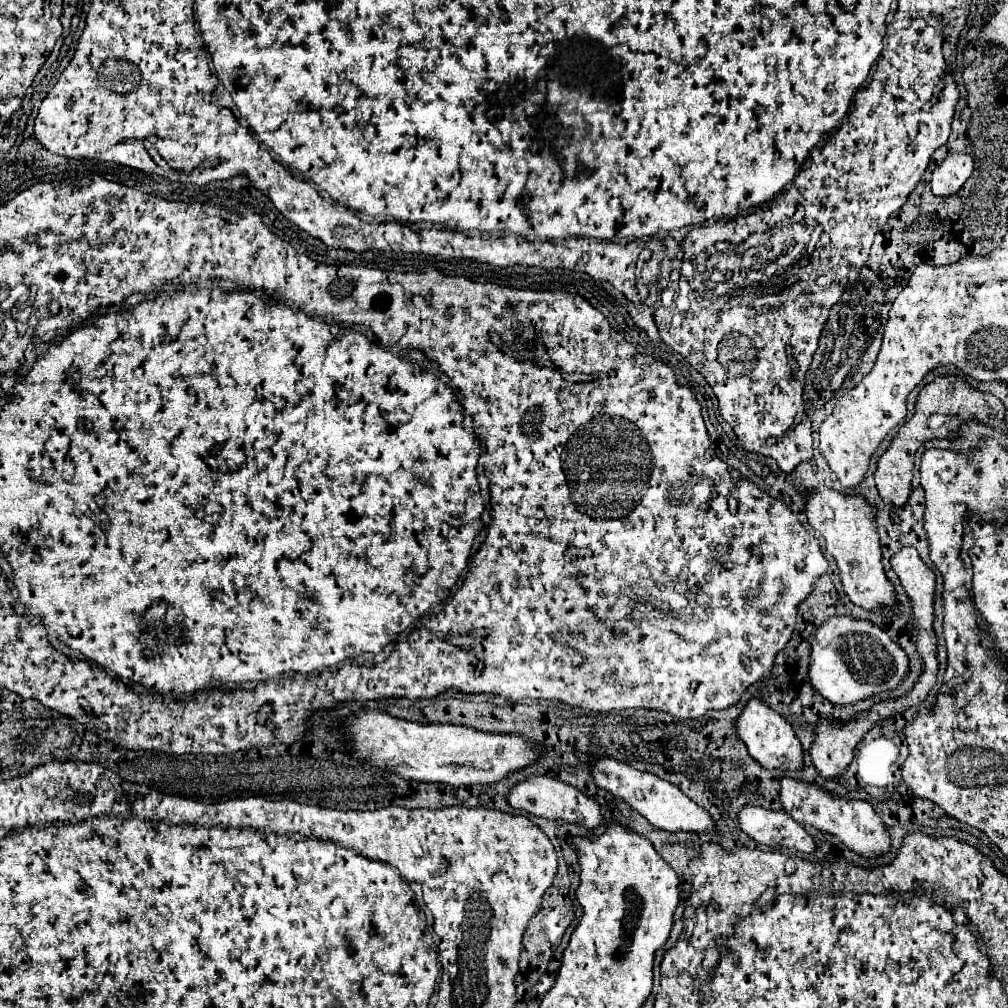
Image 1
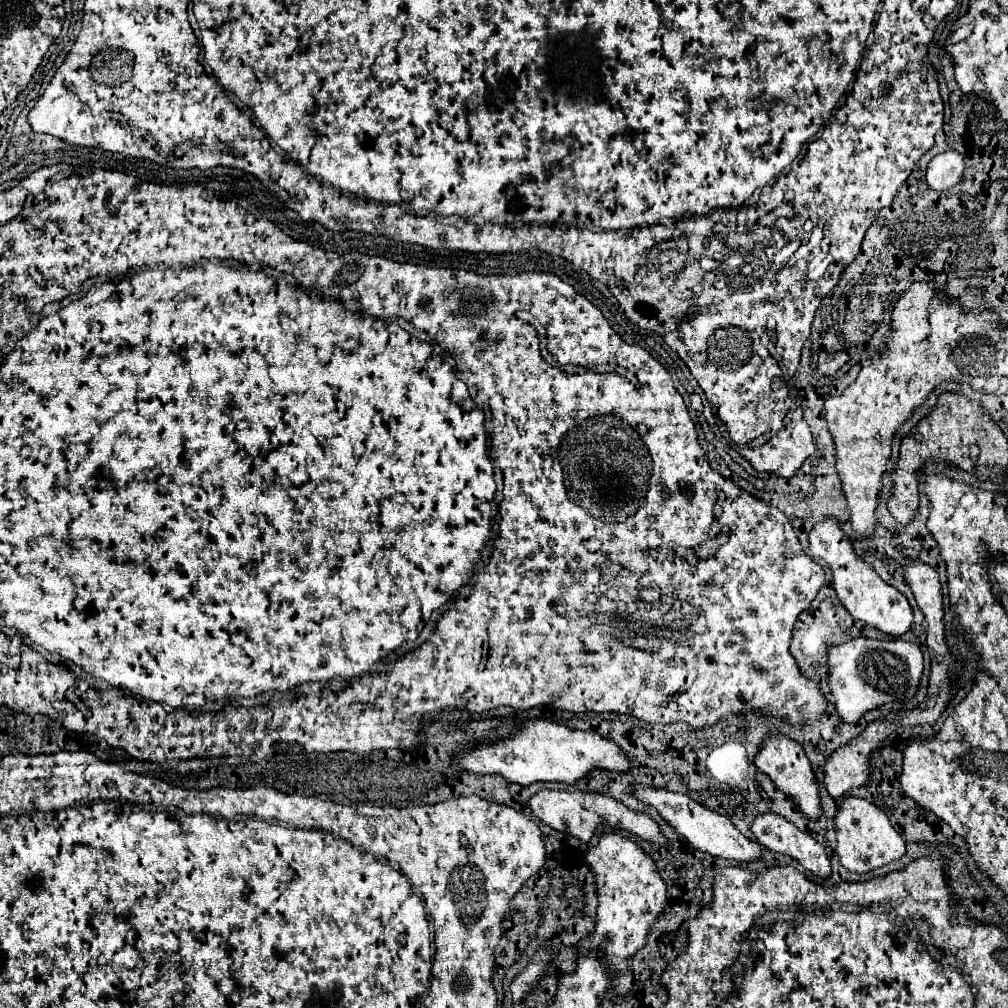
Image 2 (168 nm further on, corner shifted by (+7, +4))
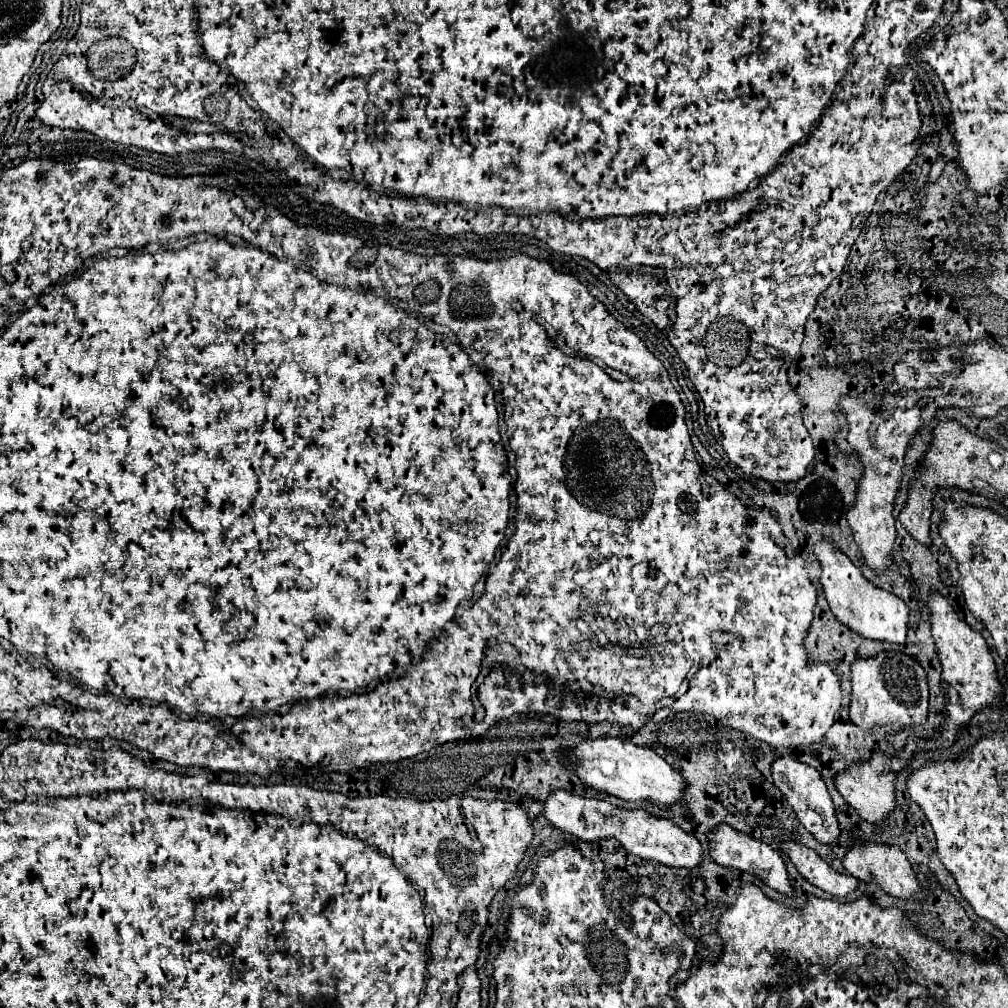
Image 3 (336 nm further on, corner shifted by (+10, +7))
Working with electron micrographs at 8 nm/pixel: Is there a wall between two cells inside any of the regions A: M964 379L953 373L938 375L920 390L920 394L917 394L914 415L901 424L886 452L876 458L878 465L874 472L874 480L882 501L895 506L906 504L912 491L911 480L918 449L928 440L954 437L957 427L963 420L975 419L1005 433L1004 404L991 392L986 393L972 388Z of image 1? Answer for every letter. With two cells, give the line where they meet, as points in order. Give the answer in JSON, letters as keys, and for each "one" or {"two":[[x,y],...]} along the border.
{"A":"one"}

